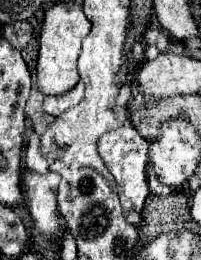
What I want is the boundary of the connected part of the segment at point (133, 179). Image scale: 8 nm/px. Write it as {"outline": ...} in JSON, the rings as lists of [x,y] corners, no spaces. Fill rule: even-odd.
{"outline":[[[124,124],[124,126],[116,128],[116,130],[105,133],[98,142],[99,154],[108,170],[112,172],[114,180],[116,180],[116,192],[120,196],[122,212],[124,212],[126,220],[130,224],[134,224],[134,226],[140,224],[140,212],[142,212],[146,196],[150,194],[148,182],[146,182],[148,148],[150,148],[150,144],[130,124]]]}

